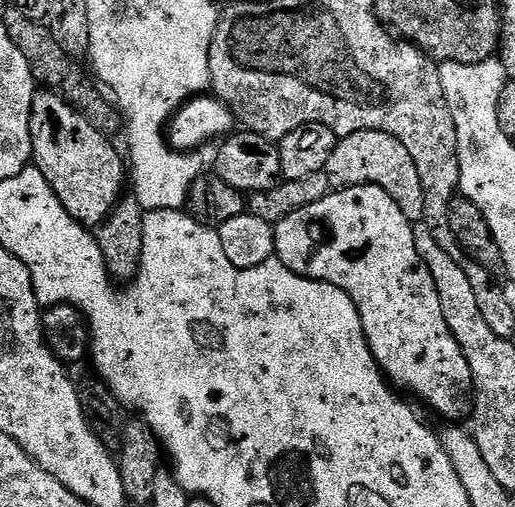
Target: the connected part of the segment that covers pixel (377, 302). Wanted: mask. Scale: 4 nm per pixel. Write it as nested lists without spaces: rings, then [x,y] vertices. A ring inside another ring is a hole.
[[[364,184],[354,188],[343,188],[330,191],[319,202],[311,202],[311,206],[303,206],[303,210],[295,210],[295,214],[287,214],[274,227],[274,253],[276,259],[283,262],[295,274],[306,276],[309,280],[319,280],[322,284],[330,284],[339,290],[346,292],[355,302],[355,310],[359,310],[361,325],[365,331],[365,340],[369,343],[369,349],[373,352],[378,368],[398,389],[410,388],[421,400],[426,400],[441,416],[446,416],[449,422],[457,422],[461,415],[468,413],[471,408],[471,393],[473,392],[473,375],[471,366],[467,366],[467,360],[463,358],[463,350],[459,350],[459,342],[455,342],[447,318],[443,314],[443,304],[437,293],[435,282],[431,278],[431,270],[421,260],[419,250],[415,246],[413,237],[413,224],[403,214],[400,205],[394,203],[391,194],[374,184]]]

